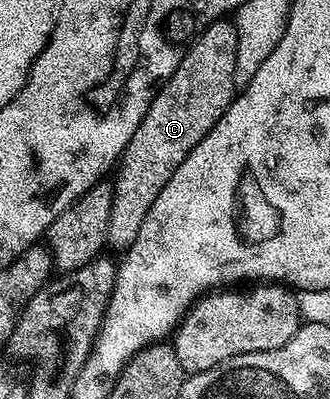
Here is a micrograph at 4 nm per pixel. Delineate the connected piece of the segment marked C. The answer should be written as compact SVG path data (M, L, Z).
M231 19L213 20L191 41L184 57L178 62L178 70L156 90L138 130L130 138L123 156L118 161L118 173L114 179L114 206L110 212L107 247L126 250L138 238L154 198L170 182L174 170L182 166L184 159L214 130L214 126L226 114L238 95L234 66L238 58L238 30Z

